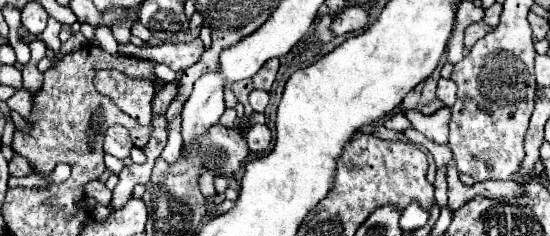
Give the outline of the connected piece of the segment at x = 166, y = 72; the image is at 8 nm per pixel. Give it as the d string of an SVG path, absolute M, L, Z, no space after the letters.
M156 64L156 66L154 66L154 74L156 74L156 76L160 76L160 78L164 78L164 80L168 80L168 82L174 82L174 84L176 84L176 88L180 86L178 76L176 76L168 66L164 66L164 64Z

